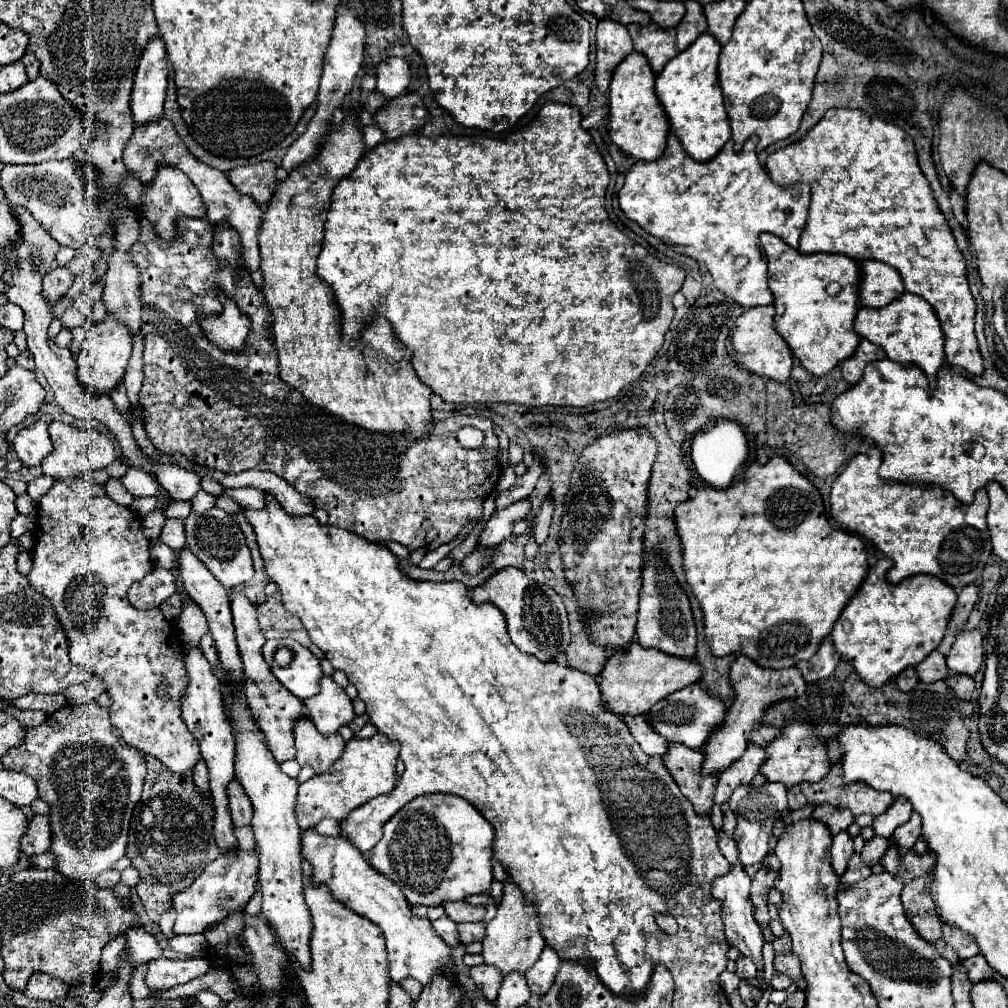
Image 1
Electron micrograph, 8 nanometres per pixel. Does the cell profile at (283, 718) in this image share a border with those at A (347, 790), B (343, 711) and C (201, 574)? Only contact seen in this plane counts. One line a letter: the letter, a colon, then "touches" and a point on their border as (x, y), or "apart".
A: apart
B: touches (306, 708)
C: touches (235, 639)

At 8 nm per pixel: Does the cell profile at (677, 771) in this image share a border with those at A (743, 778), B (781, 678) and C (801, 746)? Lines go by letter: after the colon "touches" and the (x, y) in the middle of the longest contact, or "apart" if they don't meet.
A: touches (715, 789)
B: touches (700, 768)
C: apart

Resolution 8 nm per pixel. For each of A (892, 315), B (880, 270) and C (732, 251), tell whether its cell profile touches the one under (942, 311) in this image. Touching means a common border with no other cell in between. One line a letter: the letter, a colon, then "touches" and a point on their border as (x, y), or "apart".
A: touches (937, 319)
B: touches (889, 265)
C: touches (791, 186)

